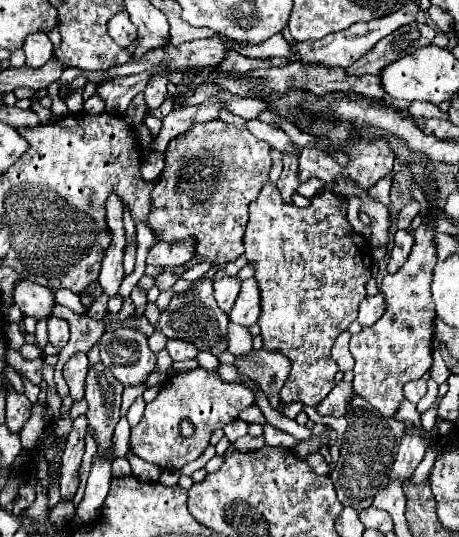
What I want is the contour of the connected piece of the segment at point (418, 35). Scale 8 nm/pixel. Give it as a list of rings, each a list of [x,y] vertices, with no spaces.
[[[410,23],[404,25],[400,29],[396,29],[394,33],[390,33],[388,37],[380,39],[378,45],[374,45],[364,57],[360,57],[360,61],[356,61],[356,65],[350,65],[346,71],[348,75],[378,75],[382,67],[386,67],[388,63],[418,51],[420,47],[426,47],[432,43],[436,31],[430,25],[422,25],[422,23]]]

